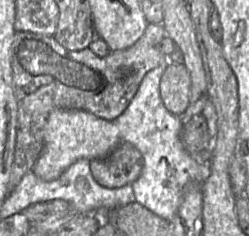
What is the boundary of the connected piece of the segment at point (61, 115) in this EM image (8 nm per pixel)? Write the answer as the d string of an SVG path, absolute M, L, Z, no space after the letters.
M55 109L48 116L44 130L44 148L32 171L40 179L51 181L76 160L87 158L91 161L103 157L120 142L119 130L114 122L84 110Z

